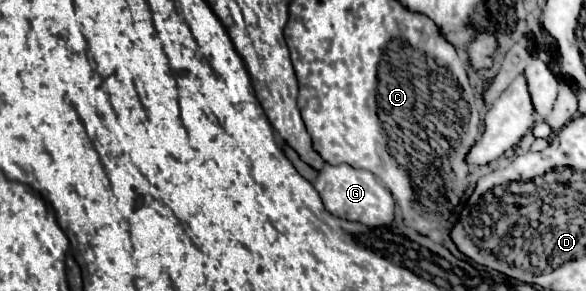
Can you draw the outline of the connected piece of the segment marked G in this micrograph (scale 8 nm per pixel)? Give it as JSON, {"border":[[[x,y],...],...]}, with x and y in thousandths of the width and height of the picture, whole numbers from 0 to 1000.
{"border":[[[555,564],[551,584],[544,591],[541,619],[534,625],[534,639],[544,660],[558,729],[565,729],[575,749],[589,749],[589,756],[599,756],[599,763],[616,763],[616,770],[633,777],[633,784],[664,777],[671,763],[671,715],[674,715],[671,674],[626,584],[609,584],[596,564],[578,564],[578,570]]]}

